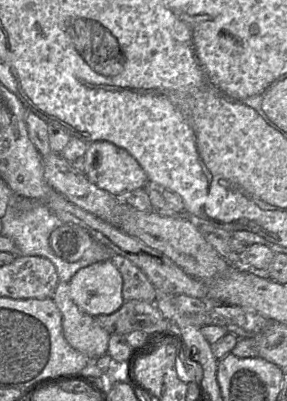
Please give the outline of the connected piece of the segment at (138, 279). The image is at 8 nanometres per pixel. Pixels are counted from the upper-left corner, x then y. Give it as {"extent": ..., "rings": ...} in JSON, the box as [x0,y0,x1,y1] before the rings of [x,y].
{"extent":[111,255,156,303],"rings":[[[115,255],[111,261],[122,276],[124,302],[140,300],[156,303],[155,288],[137,266],[119,255]]]}

